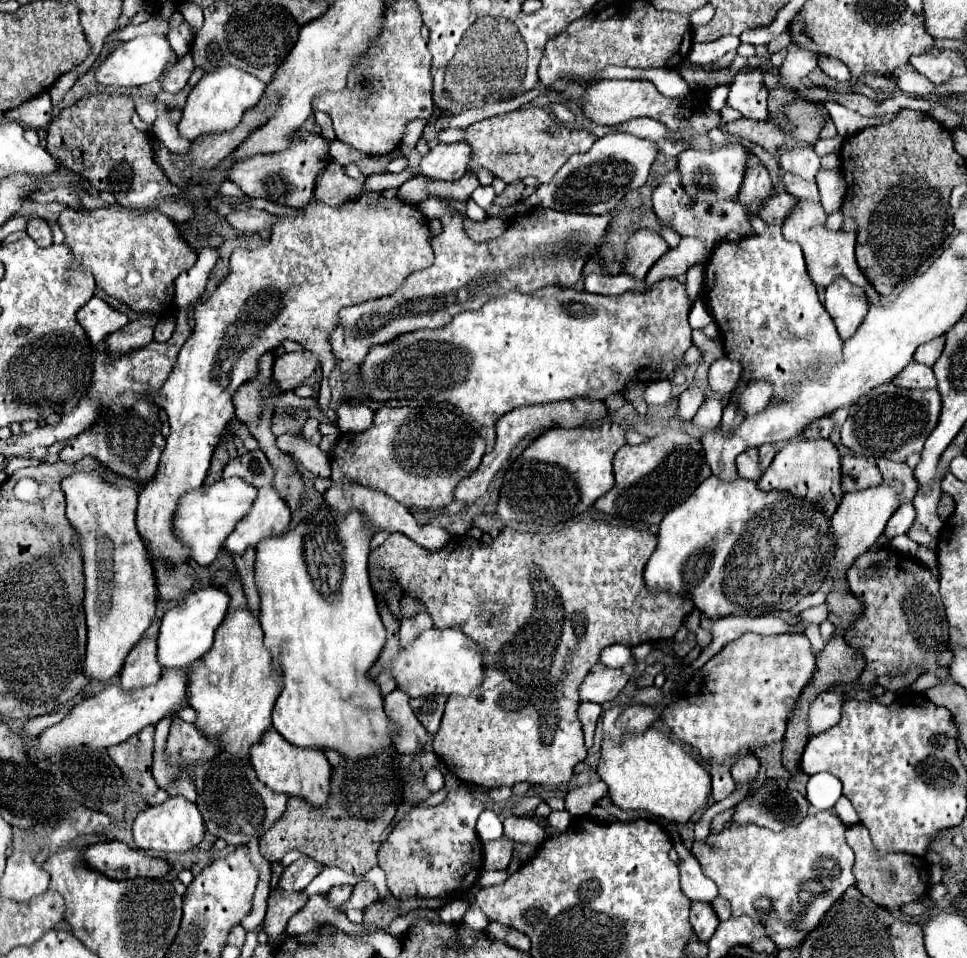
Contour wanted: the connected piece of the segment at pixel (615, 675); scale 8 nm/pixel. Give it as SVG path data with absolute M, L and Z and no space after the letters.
M593 668L585 676L583 684L579 686L579 704L611 702L621 692L621 688L627 684L627 680L631 678L633 672L635 672L635 668L627 668L627 672L611 670L611 668L597 668L597 670Z

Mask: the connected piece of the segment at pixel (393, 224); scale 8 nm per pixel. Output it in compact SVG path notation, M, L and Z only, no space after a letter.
M383 190L383 194L365 192L357 200L349 200L337 208L325 206L321 202L311 202L303 208L299 216L279 216L279 220L271 228L269 244L265 248L237 248L233 252L229 274L223 278L217 290L201 302L201 306L195 304L193 318L197 314L197 326L193 328L189 340L183 344L177 356L177 364L173 366L167 382L155 392L131 392L117 398L123 408L133 408L139 400L151 400L169 416L171 434L161 454L161 464L153 480L149 480L139 492L137 506L139 534L147 544L151 544L151 548L155 548L155 552L159 552L159 556L163 556L163 560L171 560L171 564L187 562L187 552L183 552L183 544L179 544L175 536L171 536L171 516L175 512L175 504L183 492L203 486L211 454L221 442L231 418L235 416L233 394L257 376L261 356L275 350L283 340L295 340L301 346L319 352L323 361L322 376L328 376L333 370L332 361L335 359L327 338L337 328L339 310L367 300L391 296L401 288L403 280L411 272L429 268L431 264L433 250L427 216L417 210L417 206L393 196L389 190Z

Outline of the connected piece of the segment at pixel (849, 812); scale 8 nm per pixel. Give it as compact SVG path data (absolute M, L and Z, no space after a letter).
M841 796L841 798L837 800L837 804L835 804L835 814L839 816L839 820L841 820L845 826L855 826L855 824L859 824L859 816L857 816L855 808L851 806L851 802L849 802L845 796Z

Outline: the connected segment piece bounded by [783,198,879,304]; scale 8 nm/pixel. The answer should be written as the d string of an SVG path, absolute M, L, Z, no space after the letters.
M797 198L791 214L783 222L783 236L785 236L785 240L797 242L803 248L807 272L815 286L825 288L835 276L845 276L853 284L859 284L861 288L865 288L871 304L879 304L879 294L873 290L873 286L867 282L867 278L859 272L859 266L855 262L855 232L843 232L843 230L829 232L825 228L825 222L827 222L827 212L823 210L821 204Z

